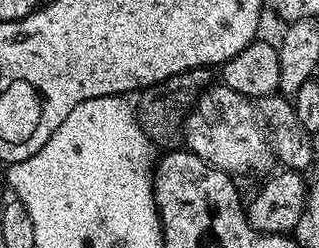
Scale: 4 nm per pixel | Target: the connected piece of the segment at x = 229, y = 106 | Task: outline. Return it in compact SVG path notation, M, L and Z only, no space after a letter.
M211 85L198 97L190 115L186 117L184 146L191 154L200 156L209 166L215 166L228 175L262 174L275 169L276 159L267 131L260 121L255 103L232 88Z

